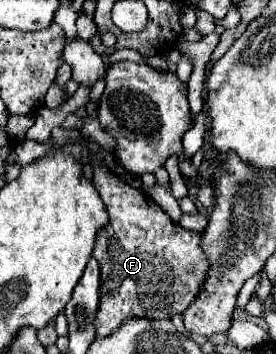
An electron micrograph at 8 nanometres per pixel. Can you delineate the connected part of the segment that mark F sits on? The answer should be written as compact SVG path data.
M106 166L94 168L94 188L98 190L110 218L108 224L98 230L92 254L100 264L100 310L96 312L96 338L114 334L128 318L162 320L182 314L198 298L200 286L208 274L210 262L200 244L202 234L172 222L170 216L146 192L132 188Z

